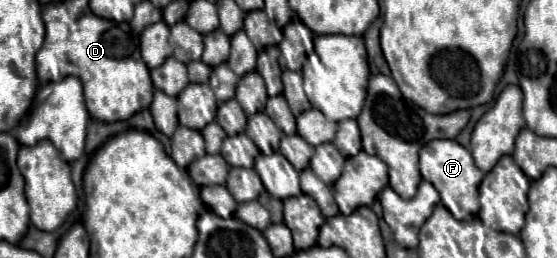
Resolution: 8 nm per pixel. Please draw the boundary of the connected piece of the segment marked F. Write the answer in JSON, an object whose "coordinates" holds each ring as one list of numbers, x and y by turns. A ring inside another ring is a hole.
{"coordinates":[[434,140,422,146,420,150,420,174,424,180,432,182,440,192,442,204,457,220,470,220,478,214,478,186,484,178,484,172,476,168,470,150,460,146,456,140]]}

